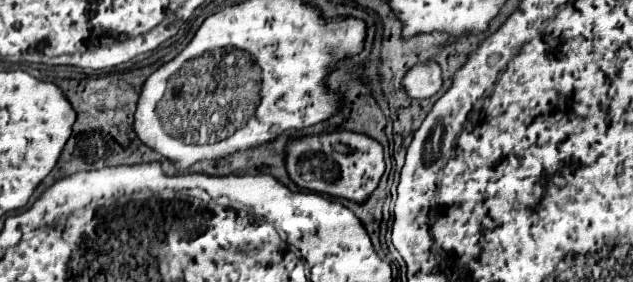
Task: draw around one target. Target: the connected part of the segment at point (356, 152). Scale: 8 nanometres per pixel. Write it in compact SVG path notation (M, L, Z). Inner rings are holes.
M359 132L303 136L287 142L285 168L291 182L299 188L307 188L333 198L347 198L361 204L377 188L379 178L385 172L383 146Z

